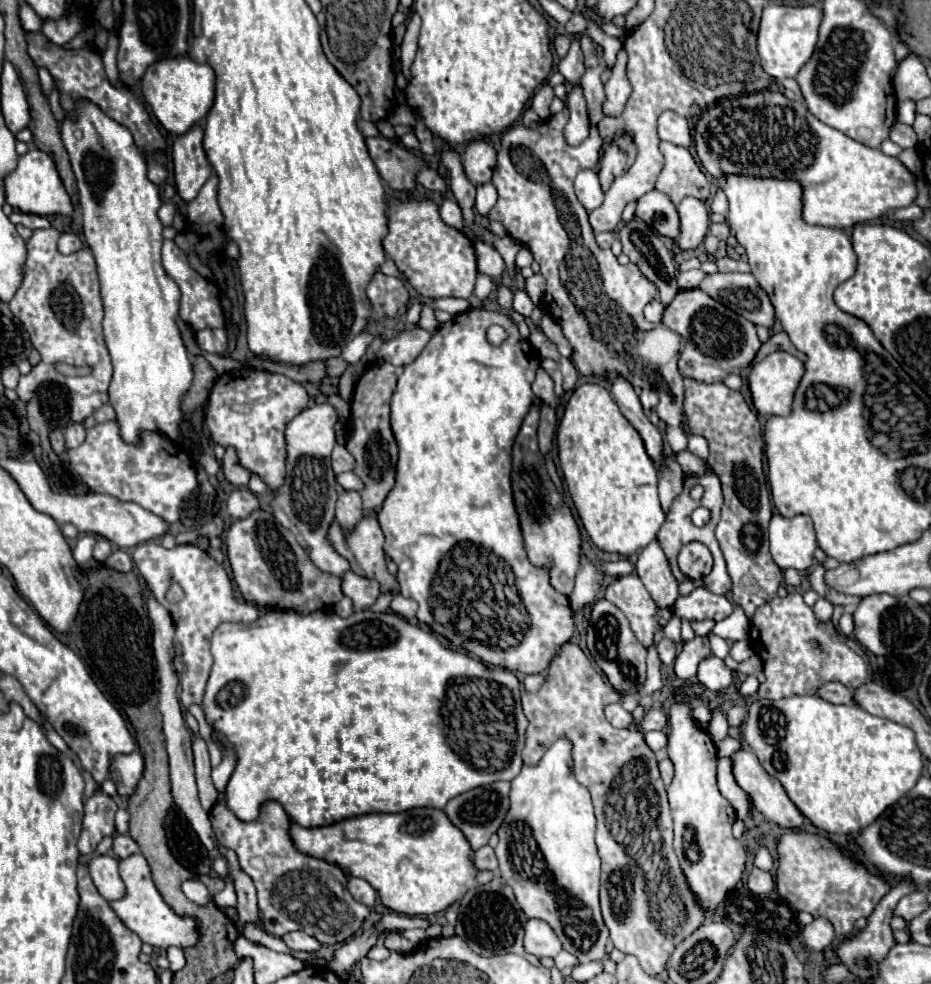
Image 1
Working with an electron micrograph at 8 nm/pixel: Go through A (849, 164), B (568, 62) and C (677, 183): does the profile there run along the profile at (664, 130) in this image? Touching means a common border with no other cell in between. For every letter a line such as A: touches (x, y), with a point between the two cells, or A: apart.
A: touches (692, 134)
B: apart
C: touches (673, 143)

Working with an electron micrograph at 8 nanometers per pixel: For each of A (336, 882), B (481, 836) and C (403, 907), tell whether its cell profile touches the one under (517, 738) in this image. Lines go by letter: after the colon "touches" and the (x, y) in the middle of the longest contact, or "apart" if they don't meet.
A: touches (260, 807)
B: touches (475, 787)
C: touches (366, 813)

